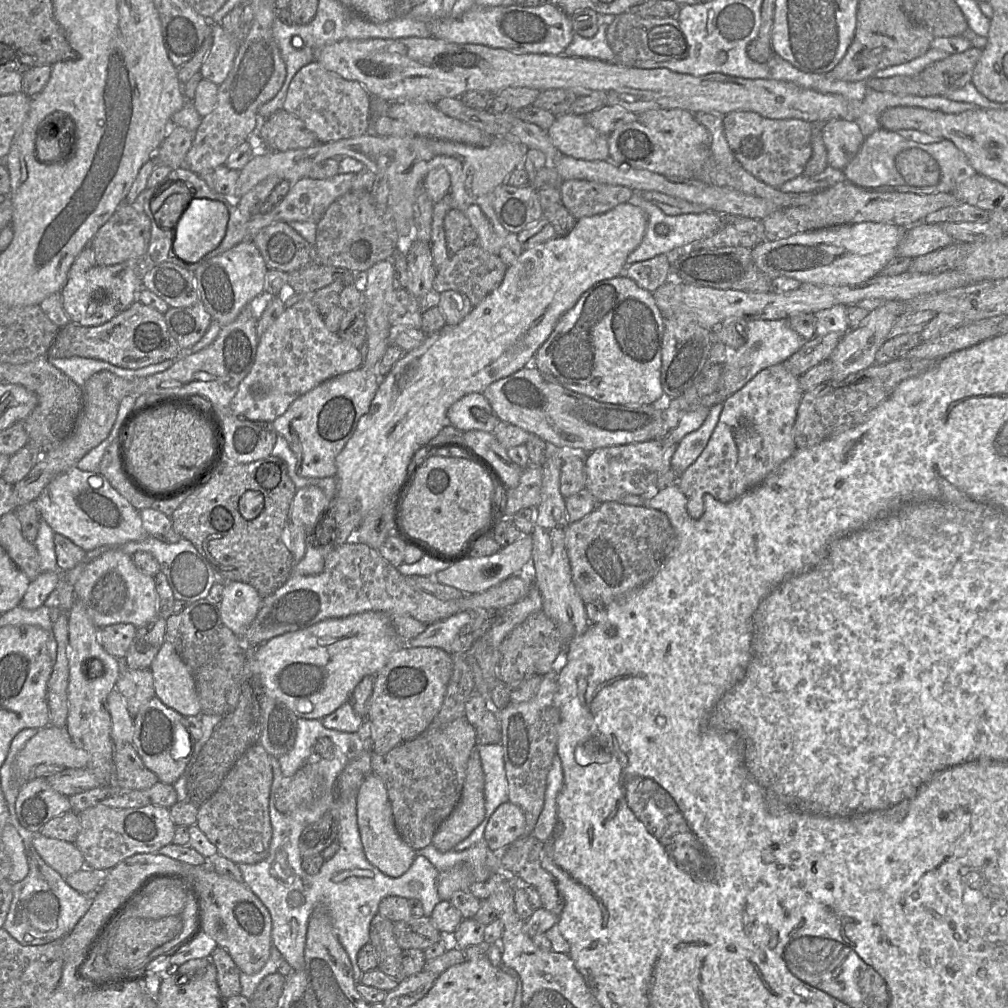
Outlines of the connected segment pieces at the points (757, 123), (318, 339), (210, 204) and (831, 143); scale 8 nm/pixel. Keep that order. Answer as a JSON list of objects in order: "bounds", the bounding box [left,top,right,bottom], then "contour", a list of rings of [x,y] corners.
[{"bounds":[722,111,813,189],"contour":[[[734,111],[722,118],[725,137],[735,158],[754,177],[778,189],[785,182],[804,174],[812,155],[811,134],[813,123],[799,119],[770,119],[749,111]]]},{"bounds":[229,296,362,422],"contour":[[[305,296],[283,313],[258,340],[255,362],[239,384],[229,412],[250,421],[273,422],[300,396],[321,383],[362,365],[360,350],[330,332],[322,316]]]},{"bounds":[173,198,229,264],"contour":[[[207,198],[191,199],[174,228],[173,252],[187,264],[210,258],[226,235],[228,221],[229,210],[222,202]]]},{"bounds":[821,120,864,171],"contour":[[[830,120],[821,124],[828,164],[842,171],[860,150],[864,135],[854,120]]]}]

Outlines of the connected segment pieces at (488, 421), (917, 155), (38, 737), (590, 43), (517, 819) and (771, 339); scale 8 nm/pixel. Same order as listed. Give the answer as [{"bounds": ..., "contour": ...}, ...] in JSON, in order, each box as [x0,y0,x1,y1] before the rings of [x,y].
[{"bounds":[448,393,501,433],"contour":[[[470,393],[452,404],[448,422],[460,432],[481,430],[492,433],[501,421],[482,393]]]},{"bounds":[896,148,941,187],"contour":[[[919,148],[901,151],[896,156],[896,166],[906,184],[913,187],[933,186],[941,179],[939,164]]]},{"bounds":[12,726,89,786],"contour":[[[47,726],[30,738],[12,762],[13,777],[22,786],[33,778],[33,769],[39,764],[53,764],[65,769],[85,769],[89,754],[77,747],[66,727]]]},{"bounds":[564,13,615,63],"contour":[[[598,13],[598,31],[592,38],[585,38],[578,34],[573,35],[573,39],[566,48],[564,56],[591,58],[608,63],[615,62],[615,54],[611,50],[607,38],[606,31],[608,25],[603,21],[604,14]]]},{"bounds":[484,802,527,850],"contour":[[[510,802],[503,803],[491,815],[484,830],[484,841],[490,850],[505,847],[527,835],[523,811]]]},{"bounds":[718,319,804,399],"contour":[[[751,319],[745,322],[747,326],[745,343],[736,349],[726,348],[718,389],[722,399],[741,389],[761,370],[787,361],[804,343],[804,340],[789,327],[787,321]]]}]

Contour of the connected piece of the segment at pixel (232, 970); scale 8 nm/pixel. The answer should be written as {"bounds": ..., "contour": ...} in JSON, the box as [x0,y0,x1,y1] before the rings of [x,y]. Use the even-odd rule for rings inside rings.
{"bounds":[210,947,240,999],"contour":[[[217,947],[210,955],[210,960],[216,967],[217,984],[224,999],[240,995],[240,971],[229,953]]]}

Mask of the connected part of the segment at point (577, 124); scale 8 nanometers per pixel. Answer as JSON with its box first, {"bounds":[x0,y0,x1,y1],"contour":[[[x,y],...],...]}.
{"bounds":[547,112,609,160],"contour":[[[570,112],[556,116],[555,122],[547,130],[554,146],[563,154],[582,160],[609,160],[608,137],[595,129],[584,118]]]}

